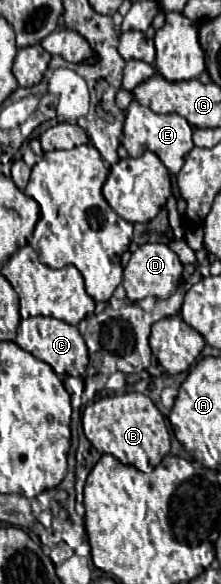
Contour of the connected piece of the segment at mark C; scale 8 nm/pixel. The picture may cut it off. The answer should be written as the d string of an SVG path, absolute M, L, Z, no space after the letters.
M36 316L36 318L26 318L18 326L18 336L16 344L30 352L34 358L50 364L56 374L70 374L70 376L80 376L86 370L88 364L88 350L84 344L82 334L78 332L76 326L66 324L58 318L46 318L46 316Z

